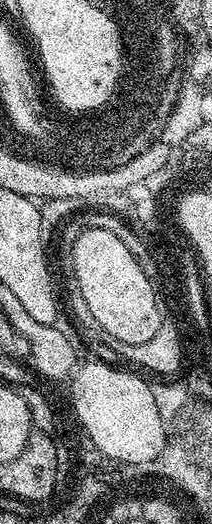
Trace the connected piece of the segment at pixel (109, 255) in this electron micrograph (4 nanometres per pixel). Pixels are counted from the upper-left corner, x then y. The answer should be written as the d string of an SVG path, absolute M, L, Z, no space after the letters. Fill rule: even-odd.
M83 229L77 236L74 250L70 253L71 259L74 260L72 277L80 287L80 295L84 295L84 303L88 303L92 319L100 323L102 332L112 339L120 339L120 343L148 343L152 335L156 335L156 331L160 329L160 307L157 306L157 297L154 294L155 286L141 269L141 264L135 257L135 250L124 247L124 243L107 229Z

